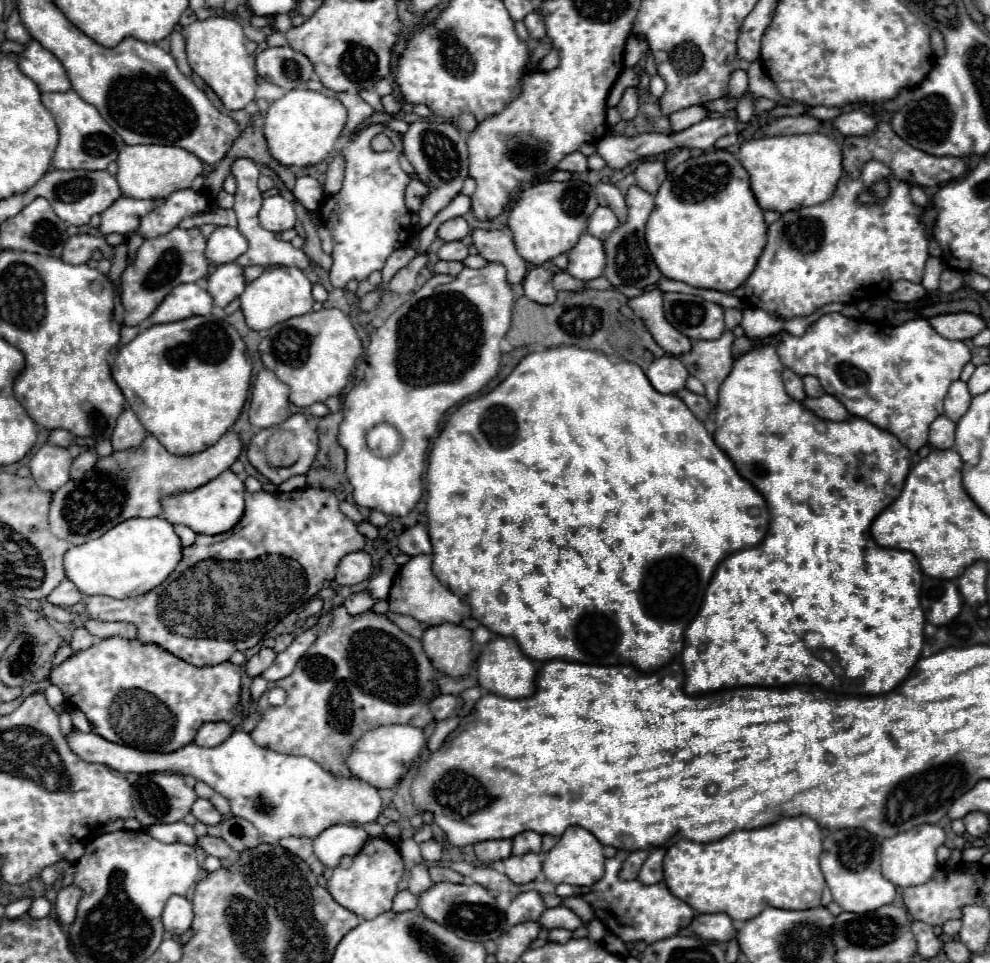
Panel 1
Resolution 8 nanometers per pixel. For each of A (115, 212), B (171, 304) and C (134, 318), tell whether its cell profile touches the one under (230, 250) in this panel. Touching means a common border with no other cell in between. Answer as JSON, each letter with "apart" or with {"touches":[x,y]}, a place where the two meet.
{"A":"apart","B":"apart","C":{"touches":[204,254]}}

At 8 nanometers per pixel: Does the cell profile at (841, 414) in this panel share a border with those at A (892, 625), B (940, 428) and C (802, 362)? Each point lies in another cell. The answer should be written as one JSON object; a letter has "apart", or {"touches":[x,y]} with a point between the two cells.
{"A":{"touches":[822,417]},"B":"apart","C":{"touches":[840,402]}}

